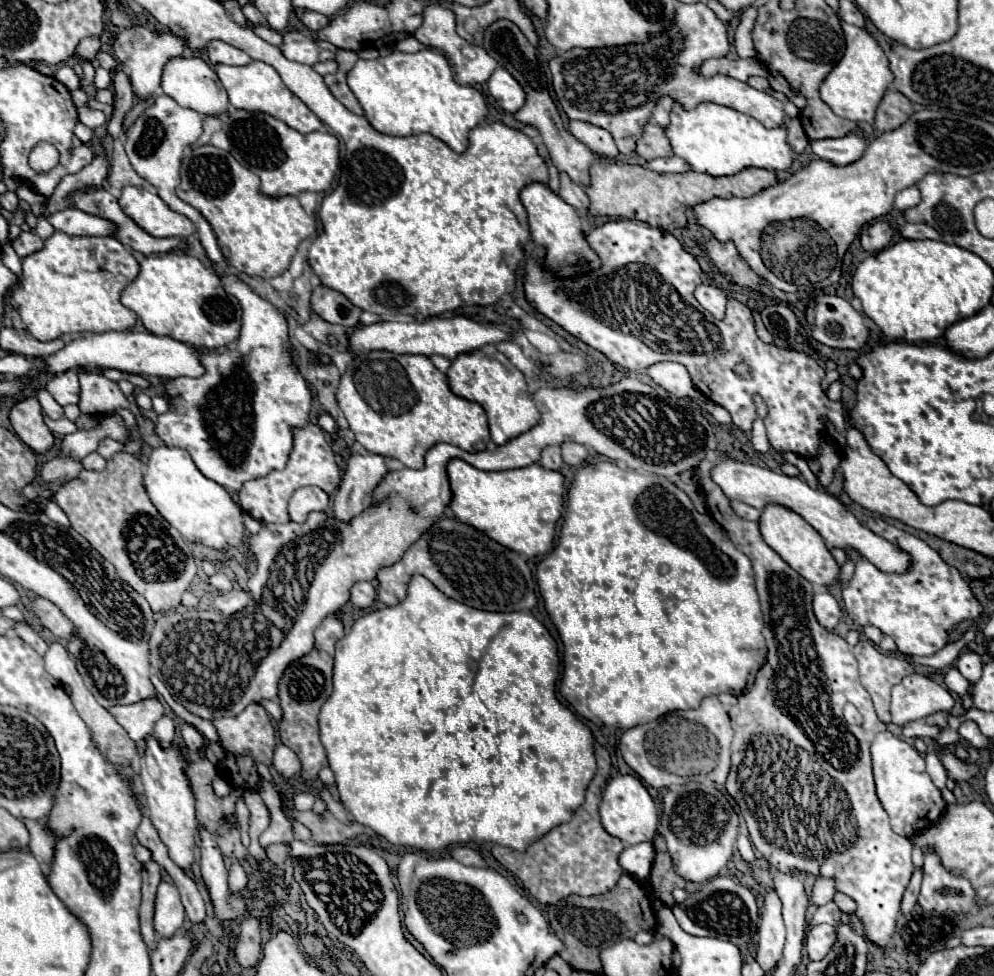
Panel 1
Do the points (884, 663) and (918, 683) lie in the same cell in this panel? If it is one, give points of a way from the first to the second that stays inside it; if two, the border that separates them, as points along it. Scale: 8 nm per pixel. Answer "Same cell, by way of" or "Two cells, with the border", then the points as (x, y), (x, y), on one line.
Two cells, with the border (891, 723), (890, 701), (892, 700), (892, 689), (905, 676), (916, 673)

